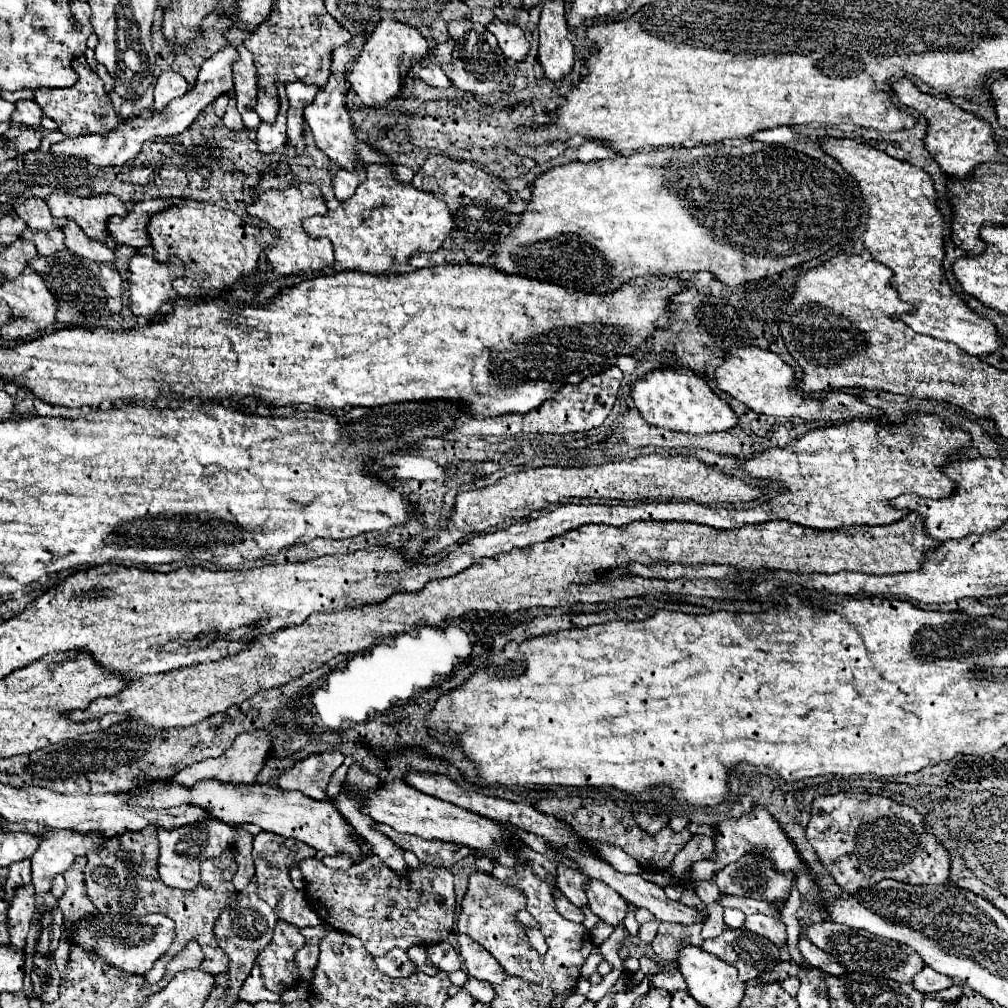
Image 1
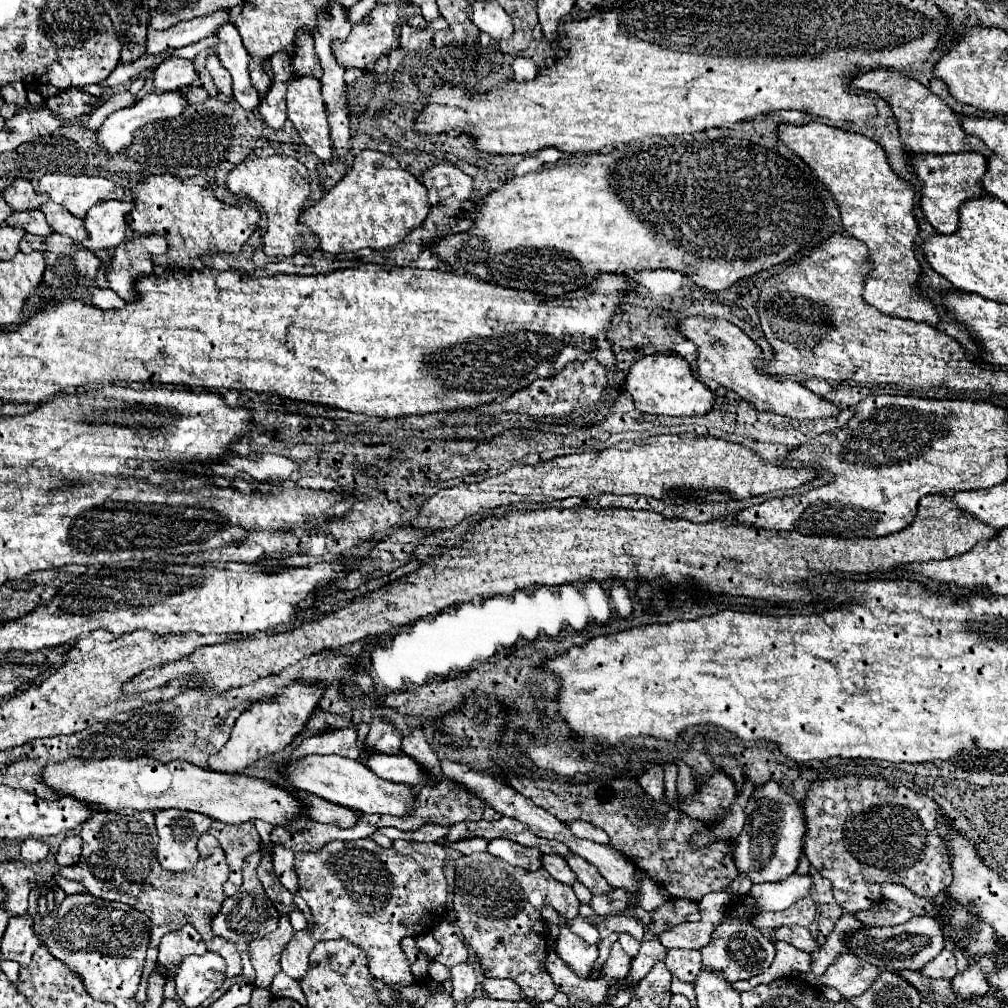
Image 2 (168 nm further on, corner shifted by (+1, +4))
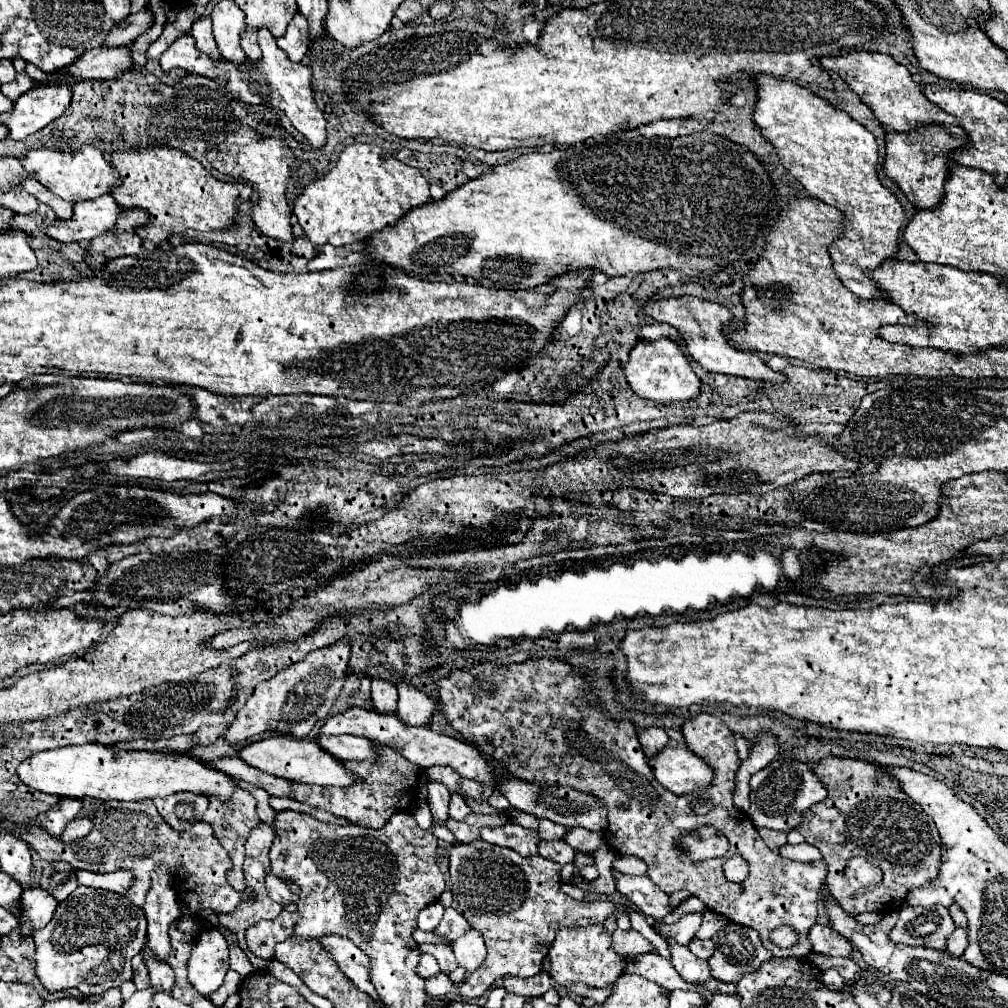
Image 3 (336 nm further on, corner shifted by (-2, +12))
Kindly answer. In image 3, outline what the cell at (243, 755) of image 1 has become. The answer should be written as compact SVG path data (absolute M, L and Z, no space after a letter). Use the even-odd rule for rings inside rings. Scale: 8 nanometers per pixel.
M340 638L340 642L314 650L306 656L306 660L284 668L266 682L260 682L244 708L236 714L236 720L224 734L224 740L228 744L240 744L266 730L282 730L282 734L292 738L308 738L314 726L328 716L334 700L340 696L348 674L350 644L350 638Z

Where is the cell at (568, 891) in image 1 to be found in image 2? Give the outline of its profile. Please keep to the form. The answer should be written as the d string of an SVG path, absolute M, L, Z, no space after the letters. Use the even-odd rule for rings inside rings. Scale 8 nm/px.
M543 856L543 868L559 882L567 884L567 886L573 886L575 884L575 874L573 870L569 868L569 864L561 858L561 856Z

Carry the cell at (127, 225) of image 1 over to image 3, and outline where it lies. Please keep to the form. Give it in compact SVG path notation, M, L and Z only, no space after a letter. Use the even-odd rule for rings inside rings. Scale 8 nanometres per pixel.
M104 194L92 202L76 202L70 220L54 220L44 228L44 234L58 242L80 242L92 240L106 234L116 224L120 206L110 194Z

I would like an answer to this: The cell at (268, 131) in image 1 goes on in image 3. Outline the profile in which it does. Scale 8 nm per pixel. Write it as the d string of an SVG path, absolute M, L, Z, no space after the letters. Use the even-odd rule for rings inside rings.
M296 12L294 18L288 24L288 30L284 36L276 38L276 44L288 54L292 62L300 62L304 54L308 52L308 20L304 20L304 14Z

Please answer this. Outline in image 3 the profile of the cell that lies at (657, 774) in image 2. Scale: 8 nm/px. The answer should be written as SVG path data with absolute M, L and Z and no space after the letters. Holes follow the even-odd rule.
M650 726L650 728L638 728L638 740L642 744L642 750L648 758L652 758L656 752L660 752L666 742L668 742L668 736L662 728L658 726Z

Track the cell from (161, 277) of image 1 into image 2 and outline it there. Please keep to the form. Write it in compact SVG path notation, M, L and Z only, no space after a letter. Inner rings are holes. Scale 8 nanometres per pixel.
M135 236L127 244L121 244L113 250L113 260L107 272L109 288L117 292L127 302L137 302L139 294L135 292L135 284L143 276L153 274L153 256L165 254L167 242L165 238L153 236Z

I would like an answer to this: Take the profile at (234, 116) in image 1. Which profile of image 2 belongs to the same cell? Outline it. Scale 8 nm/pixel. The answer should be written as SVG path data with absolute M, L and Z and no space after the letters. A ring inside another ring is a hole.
M209 56L207 58L207 70L215 80L217 90L225 96L225 98L233 98L233 80L229 78L229 72L221 66L221 62L217 60L217 56Z

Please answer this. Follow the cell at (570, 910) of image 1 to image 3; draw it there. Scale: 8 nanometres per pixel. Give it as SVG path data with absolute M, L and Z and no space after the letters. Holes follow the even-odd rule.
M478 838L470 844L452 846L448 858L450 886L458 908L470 926L480 930L488 948L484 964L458 986L458 994L466 998L482 996L504 976L536 976L542 960L548 956L554 936L562 928L584 928L602 924L610 914L626 914L624 904L582 902L566 896L558 886L560 866L540 854L524 858L510 848L492 846Z

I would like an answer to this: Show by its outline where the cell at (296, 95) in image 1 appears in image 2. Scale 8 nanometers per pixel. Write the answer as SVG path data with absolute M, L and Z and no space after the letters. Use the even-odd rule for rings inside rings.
M297 32L297 50L293 56L293 76L313 76L313 78L321 78L323 76L323 68L321 62L317 58L317 52L313 48L313 36L311 34L303 34Z

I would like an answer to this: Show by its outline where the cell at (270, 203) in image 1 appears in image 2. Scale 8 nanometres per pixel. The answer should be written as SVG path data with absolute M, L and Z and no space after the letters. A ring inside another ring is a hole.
M269 156L269 158L247 158L227 176L227 188L241 200L251 200L267 216L267 232L263 234L263 250L269 258L287 258L295 252L313 254L319 250L319 238L309 226L299 222L305 200L311 194L309 170L291 156Z

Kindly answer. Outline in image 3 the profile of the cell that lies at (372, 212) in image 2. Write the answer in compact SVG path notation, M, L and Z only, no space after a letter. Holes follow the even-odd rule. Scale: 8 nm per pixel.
M350 144L330 172L302 190L294 202L294 214L314 246L346 246L396 224L410 208L426 202L430 202L430 192L420 170L396 160L380 146Z

